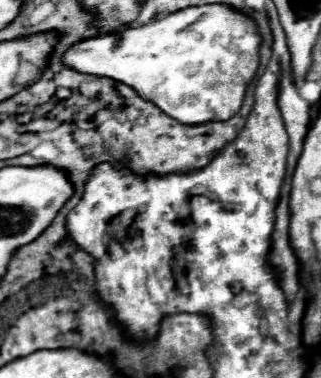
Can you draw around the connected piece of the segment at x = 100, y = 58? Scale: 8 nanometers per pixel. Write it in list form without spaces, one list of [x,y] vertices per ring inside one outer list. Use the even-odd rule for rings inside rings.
[[[209,3],[199,7],[187,7],[175,13],[153,19],[143,27],[129,27],[115,33],[105,33],[95,39],[77,43],[65,53],[65,63],[81,73],[99,77],[111,77],[129,85],[145,101],[155,103],[163,113],[183,125],[201,125],[209,121],[227,121],[241,111],[247,85],[253,81],[259,69],[259,45],[261,35],[255,19],[239,9],[223,3]]]

